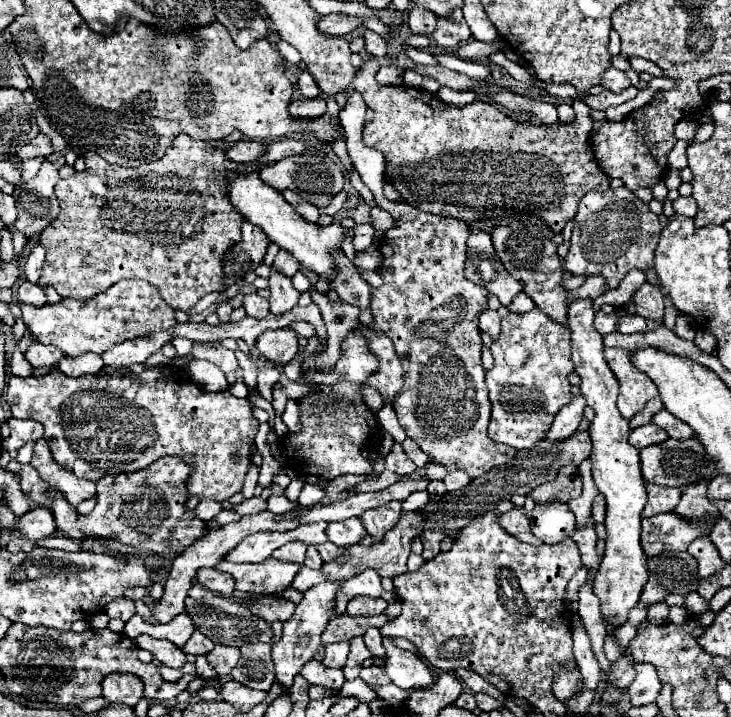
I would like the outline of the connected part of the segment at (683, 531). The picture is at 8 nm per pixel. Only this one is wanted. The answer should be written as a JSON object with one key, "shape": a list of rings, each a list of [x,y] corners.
{"shape":[[[675,512],[645,518],[641,526],[641,546],[647,556],[655,556],[665,550],[687,550],[695,538],[705,536],[711,530],[705,524],[681,520]]]}

